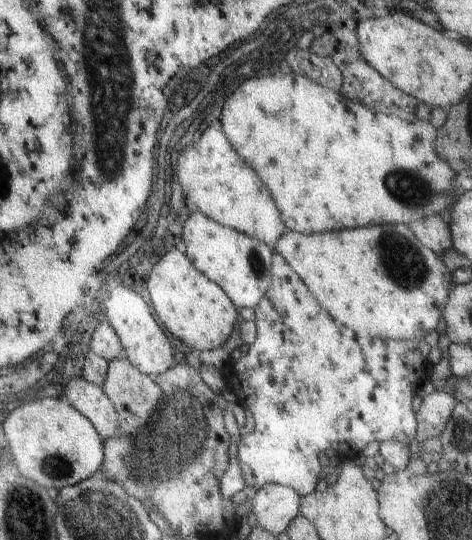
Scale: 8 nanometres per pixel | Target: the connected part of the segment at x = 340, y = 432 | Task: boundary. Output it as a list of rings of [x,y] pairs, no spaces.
[[[273,250],[269,275],[271,276],[270,286],[266,289],[264,296],[254,306],[254,326],[256,336],[254,342],[249,344],[246,354],[240,356],[236,362],[226,365],[224,371],[226,386],[235,395],[235,403],[244,409],[248,408],[254,418],[254,430],[250,433],[243,433],[237,444],[235,457],[246,487],[258,490],[262,485],[277,484],[291,488],[299,497],[314,491],[316,482],[320,482],[320,464],[318,454],[324,450],[334,450],[341,458],[351,459],[360,453],[360,450],[375,440],[379,444],[382,441],[395,440],[409,444],[413,439],[416,430],[415,412],[412,411],[412,398],[416,394],[416,388],[422,380],[427,379],[427,363],[420,358],[417,339],[381,339],[381,338],[356,338],[348,328],[336,324],[329,314],[324,312],[310,296],[308,289],[300,280],[300,277],[290,268],[290,265]]]

